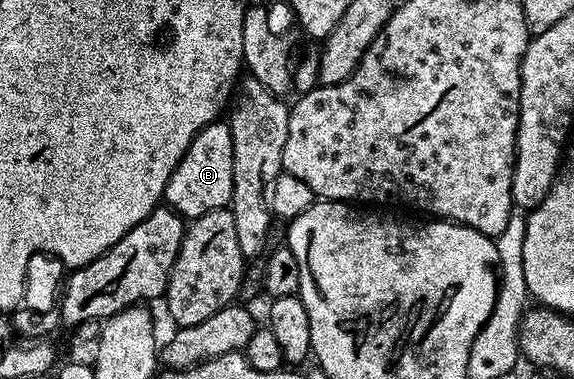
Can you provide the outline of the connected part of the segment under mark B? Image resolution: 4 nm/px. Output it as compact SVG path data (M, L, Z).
M216 121L193 137L189 149L181 157L177 169L169 177L163 190L166 206L182 215L184 220L200 219L210 211L224 210L231 202L233 193L233 137L231 124Z

